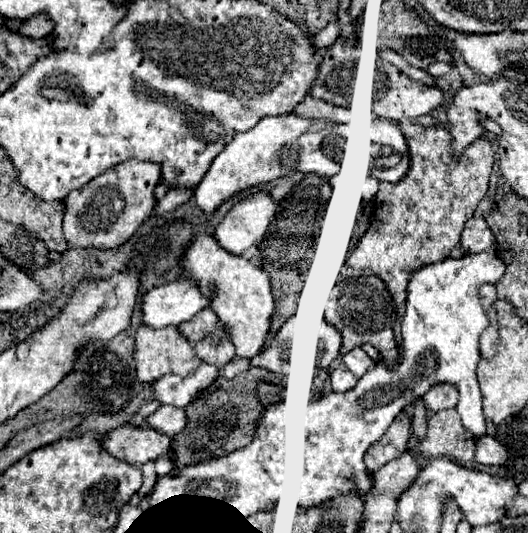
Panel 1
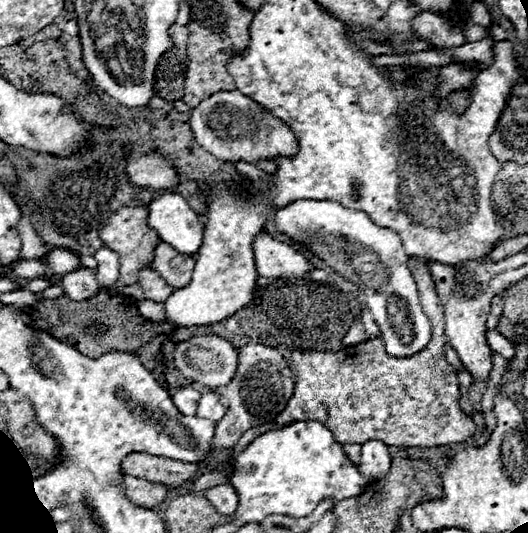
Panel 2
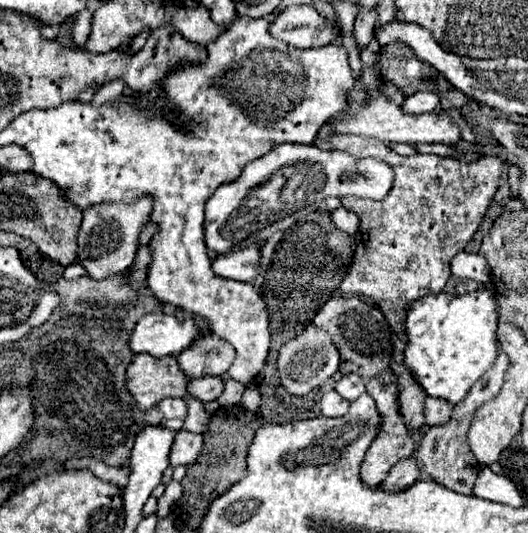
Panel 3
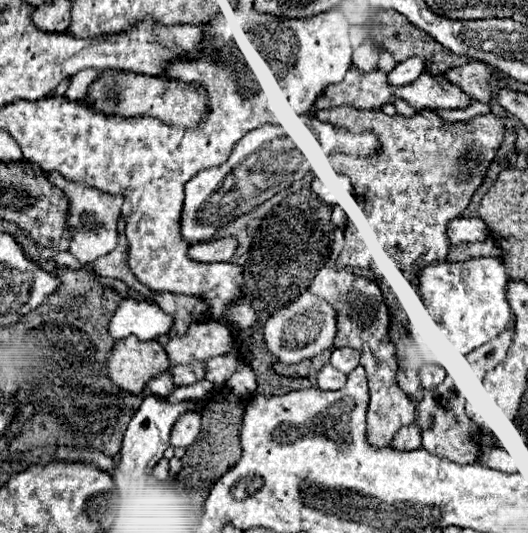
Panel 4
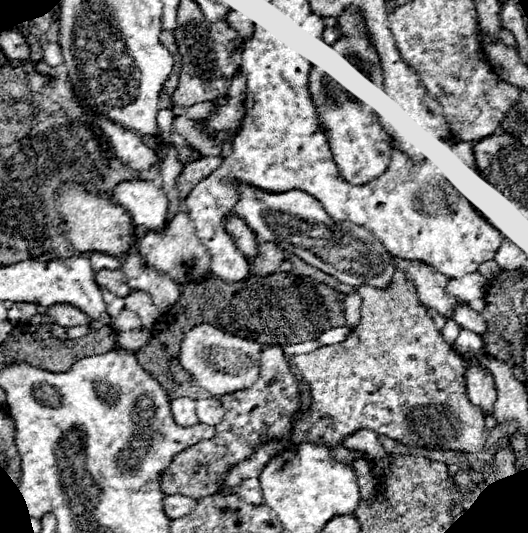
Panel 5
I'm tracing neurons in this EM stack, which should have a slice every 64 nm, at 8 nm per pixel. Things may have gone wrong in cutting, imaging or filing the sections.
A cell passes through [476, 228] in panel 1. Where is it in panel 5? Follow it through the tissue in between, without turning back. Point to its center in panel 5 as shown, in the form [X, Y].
[365, 440]

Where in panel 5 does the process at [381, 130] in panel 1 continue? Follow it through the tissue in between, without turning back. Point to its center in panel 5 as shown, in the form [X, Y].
[296, 222]

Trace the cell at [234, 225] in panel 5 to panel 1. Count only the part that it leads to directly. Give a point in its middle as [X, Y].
[246, 225]

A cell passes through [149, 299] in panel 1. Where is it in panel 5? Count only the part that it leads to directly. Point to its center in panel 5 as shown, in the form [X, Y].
[146, 203]

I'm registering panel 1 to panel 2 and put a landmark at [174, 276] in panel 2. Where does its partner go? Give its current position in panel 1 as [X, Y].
[209, 333]

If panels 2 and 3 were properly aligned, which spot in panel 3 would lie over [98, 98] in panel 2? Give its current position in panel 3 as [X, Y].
[23, 343]

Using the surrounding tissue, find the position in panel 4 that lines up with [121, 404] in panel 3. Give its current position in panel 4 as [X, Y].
[115, 386]

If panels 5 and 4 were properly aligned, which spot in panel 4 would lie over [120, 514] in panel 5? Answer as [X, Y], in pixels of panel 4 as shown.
[393, 482]

